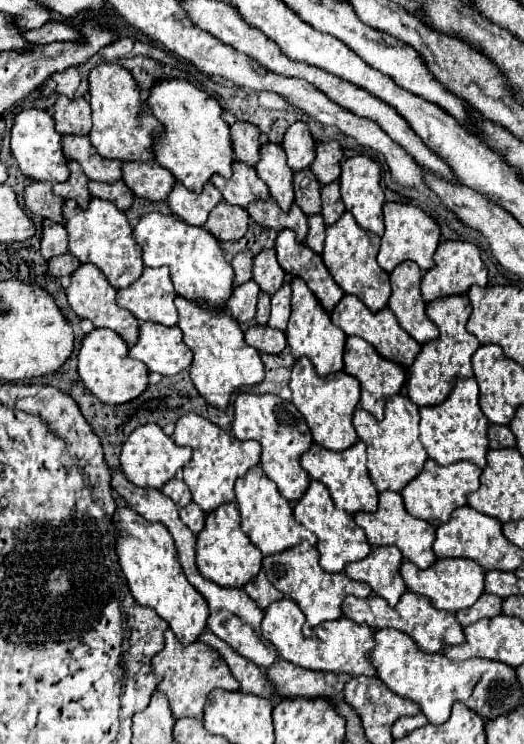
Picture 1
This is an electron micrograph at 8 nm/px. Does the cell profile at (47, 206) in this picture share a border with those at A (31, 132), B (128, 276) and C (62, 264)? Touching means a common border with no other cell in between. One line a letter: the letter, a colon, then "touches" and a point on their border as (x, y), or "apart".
A: touches (41, 180)
B: touches (62, 212)
C: apart

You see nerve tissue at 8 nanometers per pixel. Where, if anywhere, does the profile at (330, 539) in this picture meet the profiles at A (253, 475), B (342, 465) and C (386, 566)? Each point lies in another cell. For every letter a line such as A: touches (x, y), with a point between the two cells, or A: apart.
A: touches (293, 514)
B: touches (331, 497)
C: touches (357, 560)

